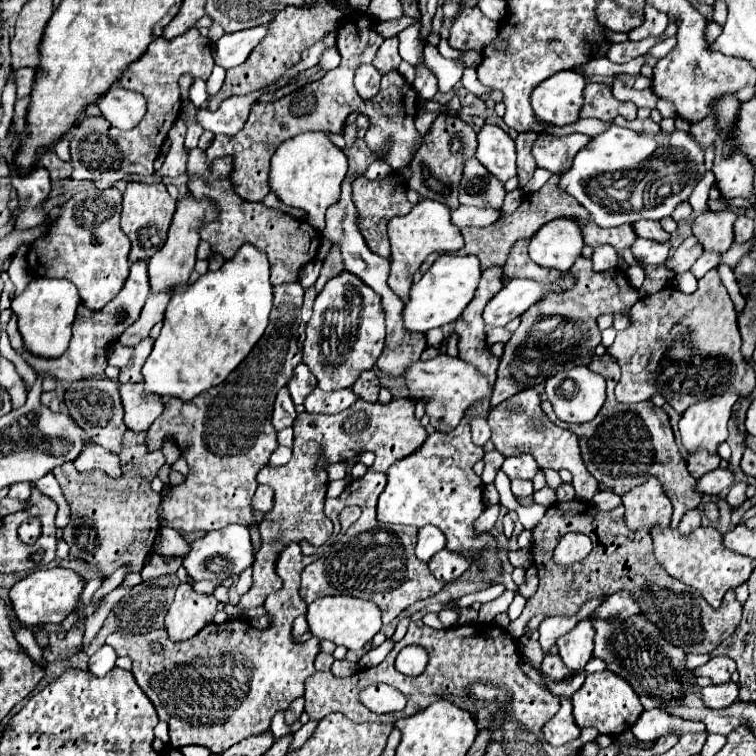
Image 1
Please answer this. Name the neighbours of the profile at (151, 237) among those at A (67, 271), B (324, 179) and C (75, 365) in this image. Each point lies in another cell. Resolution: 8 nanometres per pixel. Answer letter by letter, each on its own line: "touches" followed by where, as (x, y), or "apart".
A: touches (123, 230)
B: apart
C: touches (138, 260)

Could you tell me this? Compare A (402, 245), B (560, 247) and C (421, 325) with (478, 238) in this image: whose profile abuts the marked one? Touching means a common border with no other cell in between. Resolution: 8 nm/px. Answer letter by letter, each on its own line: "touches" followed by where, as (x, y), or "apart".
A: touches (463, 241)
B: touches (557, 218)
C: touches (475, 255)

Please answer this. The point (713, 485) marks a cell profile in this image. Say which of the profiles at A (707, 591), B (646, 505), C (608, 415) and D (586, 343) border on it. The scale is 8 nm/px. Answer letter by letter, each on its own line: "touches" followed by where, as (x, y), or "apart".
A: apart
B: apart
C: touches (696, 488)
D: apart

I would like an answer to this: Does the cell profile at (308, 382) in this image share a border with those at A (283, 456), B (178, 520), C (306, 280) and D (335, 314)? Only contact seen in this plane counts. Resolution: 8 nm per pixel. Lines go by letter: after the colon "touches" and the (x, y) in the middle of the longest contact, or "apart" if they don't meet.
A: apart
B: touches (292, 373)
C: apart
D: touches (311, 372)

